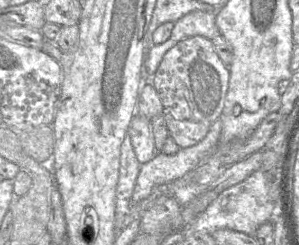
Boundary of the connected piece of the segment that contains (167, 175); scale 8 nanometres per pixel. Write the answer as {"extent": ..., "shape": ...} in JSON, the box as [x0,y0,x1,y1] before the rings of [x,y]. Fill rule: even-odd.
{"extent":[132,119,222,203],"shape":[[[218,119],[210,125],[205,138],[195,146],[180,148],[174,155],[156,152],[152,160],[140,167],[132,202],[138,203],[147,199],[156,188],[178,179],[184,179],[216,148],[219,144],[221,130],[222,121]]]}

